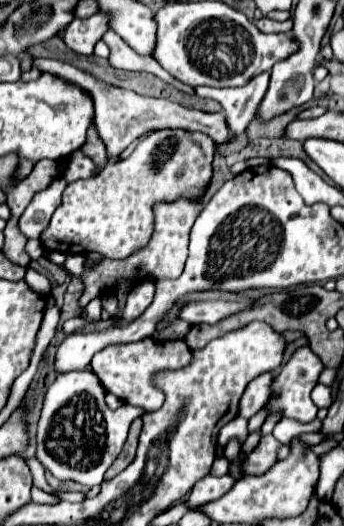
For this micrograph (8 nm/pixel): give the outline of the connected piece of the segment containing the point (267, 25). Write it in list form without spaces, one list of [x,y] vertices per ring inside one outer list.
[[[263,16],[263,18],[257,22],[257,28],[259,28],[261,32],[267,32],[267,34],[279,34],[279,32],[287,34],[287,32],[291,30],[291,26],[293,26],[293,22],[291,22],[291,20],[275,22],[275,20],[267,18],[267,16]]]

